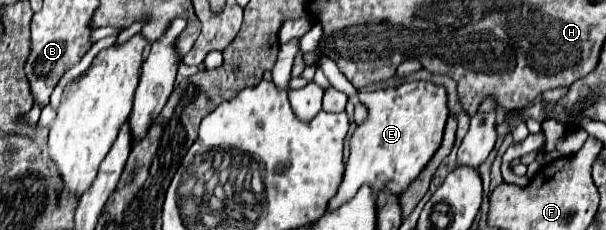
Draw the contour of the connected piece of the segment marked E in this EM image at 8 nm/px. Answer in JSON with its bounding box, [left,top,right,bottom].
[329,81,447,209]

